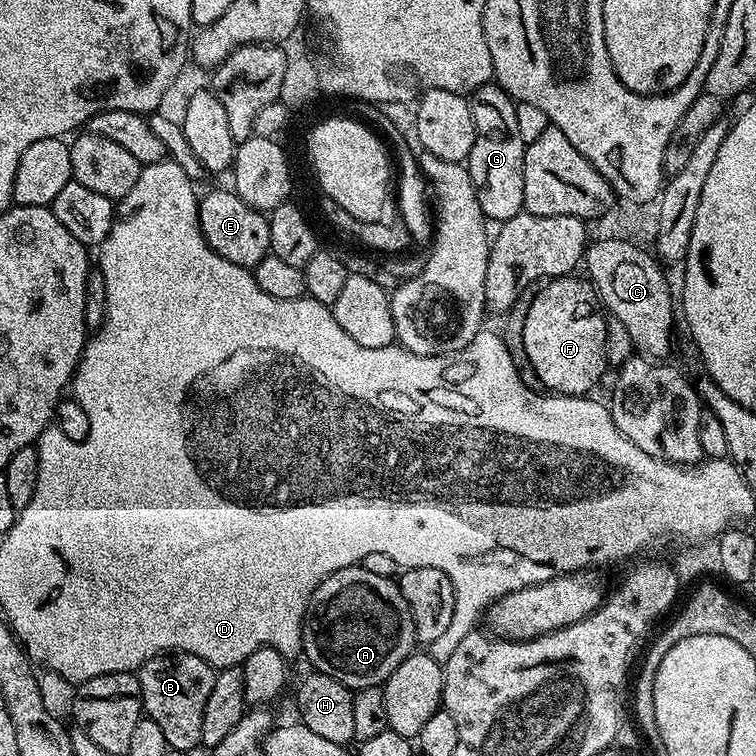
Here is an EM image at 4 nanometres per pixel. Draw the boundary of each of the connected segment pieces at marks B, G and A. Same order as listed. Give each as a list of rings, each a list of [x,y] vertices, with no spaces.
[[[189,652],[155,656],[139,668],[140,700],[146,715],[162,726],[169,748],[188,754],[201,747],[202,714],[206,714],[206,698],[214,690],[216,674],[217,669]]]
[[[489,82],[471,93],[472,117],[476,127],[474,146],[470,150],[466,167],[489,221],[503,222],[524,211],[524,150],[522,134],[518,134],[517,101],[499,84]]]
[[[359,566],[343,568],[330,574],[314,590],[308,603],[308,613],[304,615],[303,655],[308,655],[311,667],[326,674],[347,688],[375,688],[402,666],[407,656],[417,647],[414,618],[410,618],[410,606],[402,598],[399,583],[393,578],[382,578],[379,574],[370,574],[370,570]]]

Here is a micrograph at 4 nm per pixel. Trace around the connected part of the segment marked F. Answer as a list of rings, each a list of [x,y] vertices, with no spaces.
[[[573,274],[549,279],[534,298],[530,314],[526,314],[524,327],[524,345],[530,354],[531,364],[538,370],[538,378],[542,378],[549,393],[562,396],[583,396],[591,393],[591,388],[603,378],[604,371],[609,371],[610,368],[606,354],[608,320],[603,311],[596,312],[598,297],[591,283],[584,278],[579,280],[578,277],[579,275]]]

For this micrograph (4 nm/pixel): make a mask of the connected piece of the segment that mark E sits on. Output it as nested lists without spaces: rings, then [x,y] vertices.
[[[216,188],[199,197],[200,201],[200,233],[206,242],[222,258],[234,262],[234,266],[254,270],[262,258],[266,258],[272,251],[270,242],[270,226],[268,216],[251,208],[235,190],[228,192],[224,188]]]

